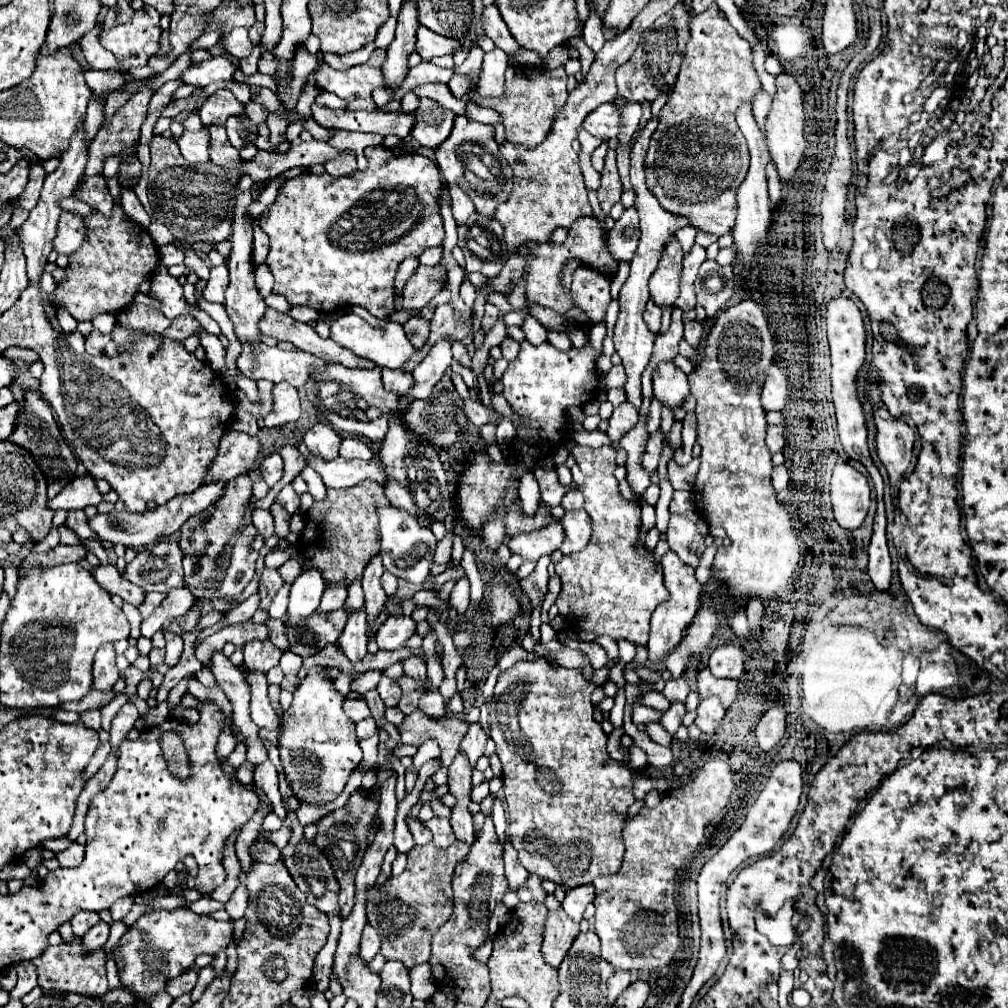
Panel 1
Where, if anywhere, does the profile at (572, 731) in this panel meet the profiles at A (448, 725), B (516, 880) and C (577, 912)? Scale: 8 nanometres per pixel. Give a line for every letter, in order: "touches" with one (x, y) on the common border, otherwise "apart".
A: apart
B: touches (517, 856)
C: touches (579, 885)

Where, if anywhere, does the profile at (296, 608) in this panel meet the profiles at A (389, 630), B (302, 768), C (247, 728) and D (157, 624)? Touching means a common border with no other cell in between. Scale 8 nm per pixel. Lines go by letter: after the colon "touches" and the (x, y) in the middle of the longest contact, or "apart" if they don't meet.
A: apart
B: apart
C: apart
D: apart

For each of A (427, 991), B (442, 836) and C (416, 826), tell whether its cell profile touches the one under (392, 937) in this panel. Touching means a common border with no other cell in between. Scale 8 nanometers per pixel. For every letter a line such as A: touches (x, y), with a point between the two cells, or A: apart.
A: touches (418, 964)
B: touches (440, 847)
C: touches (422, 844)

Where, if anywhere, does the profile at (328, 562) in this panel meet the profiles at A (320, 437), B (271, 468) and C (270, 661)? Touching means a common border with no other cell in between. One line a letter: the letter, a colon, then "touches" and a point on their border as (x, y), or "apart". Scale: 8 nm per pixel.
A: apart
B: apart
C: apart

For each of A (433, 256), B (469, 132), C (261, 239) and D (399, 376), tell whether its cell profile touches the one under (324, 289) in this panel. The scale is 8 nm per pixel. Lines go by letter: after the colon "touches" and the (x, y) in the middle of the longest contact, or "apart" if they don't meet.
A: touches (429, 247)
B: touches (439, 171)
C: touches (268, 242)
D: apart

